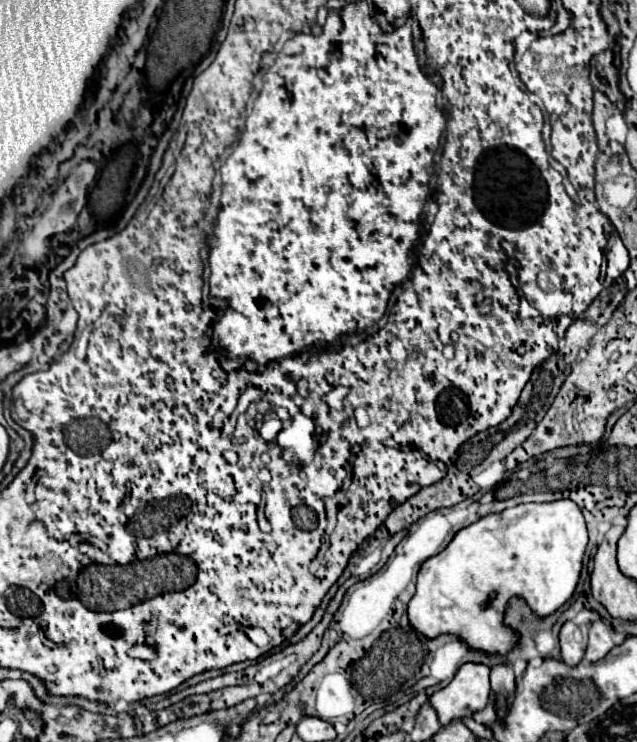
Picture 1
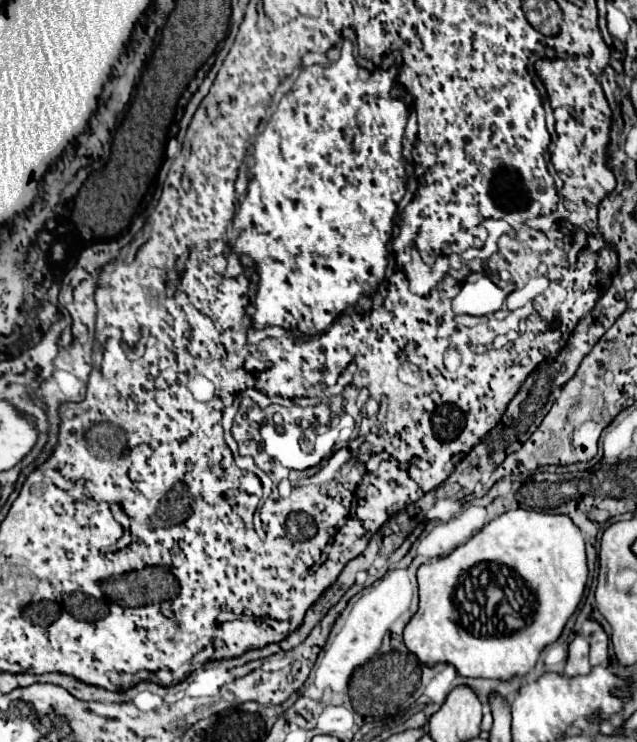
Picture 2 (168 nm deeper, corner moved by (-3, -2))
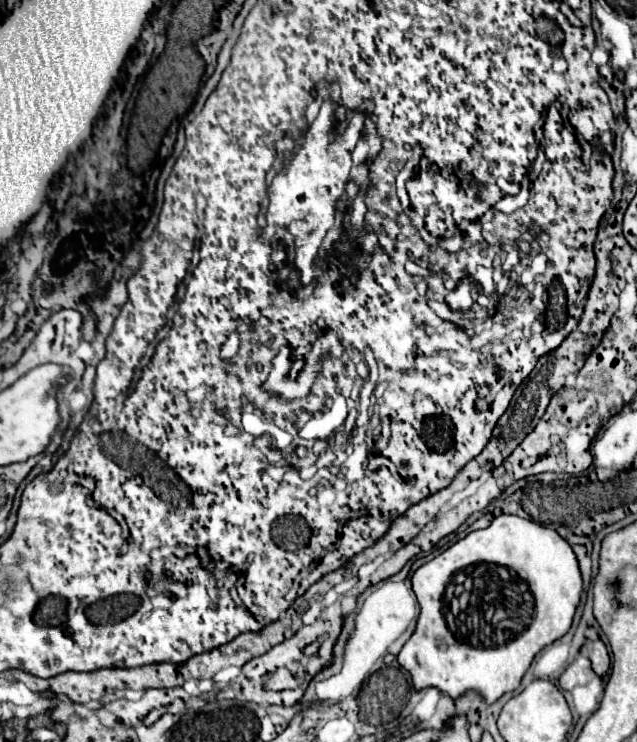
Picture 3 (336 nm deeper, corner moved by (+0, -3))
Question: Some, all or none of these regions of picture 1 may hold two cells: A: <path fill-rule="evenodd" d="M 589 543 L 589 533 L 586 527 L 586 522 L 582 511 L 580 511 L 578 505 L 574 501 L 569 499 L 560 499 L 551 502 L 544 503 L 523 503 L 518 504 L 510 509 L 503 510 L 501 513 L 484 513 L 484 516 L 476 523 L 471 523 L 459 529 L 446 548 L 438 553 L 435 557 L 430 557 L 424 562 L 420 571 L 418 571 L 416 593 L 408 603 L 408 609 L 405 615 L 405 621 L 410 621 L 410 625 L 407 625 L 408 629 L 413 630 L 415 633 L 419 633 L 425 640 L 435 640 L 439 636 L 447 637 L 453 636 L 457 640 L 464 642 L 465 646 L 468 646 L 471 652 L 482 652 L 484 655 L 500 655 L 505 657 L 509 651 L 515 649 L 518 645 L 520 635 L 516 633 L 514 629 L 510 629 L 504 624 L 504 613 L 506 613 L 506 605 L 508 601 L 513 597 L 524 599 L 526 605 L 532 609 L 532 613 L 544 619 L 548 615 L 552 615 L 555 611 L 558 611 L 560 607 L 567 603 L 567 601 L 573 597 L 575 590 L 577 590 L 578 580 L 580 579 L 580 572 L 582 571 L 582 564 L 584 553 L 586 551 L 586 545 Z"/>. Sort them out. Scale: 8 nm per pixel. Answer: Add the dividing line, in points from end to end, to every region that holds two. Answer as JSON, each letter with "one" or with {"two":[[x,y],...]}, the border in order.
{"A":"one"}

